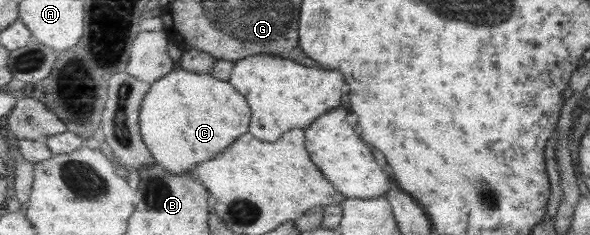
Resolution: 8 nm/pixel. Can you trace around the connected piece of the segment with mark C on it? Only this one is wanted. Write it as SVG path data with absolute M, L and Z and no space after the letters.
M183 67L172 70L166 77L152 84L140 110L141 134L148 149L154 153L155 161L170 174L190 174L208 159L216 159L240 136L249 132L252 110L247 97L230 81L222 81L211 73L194 73Z

